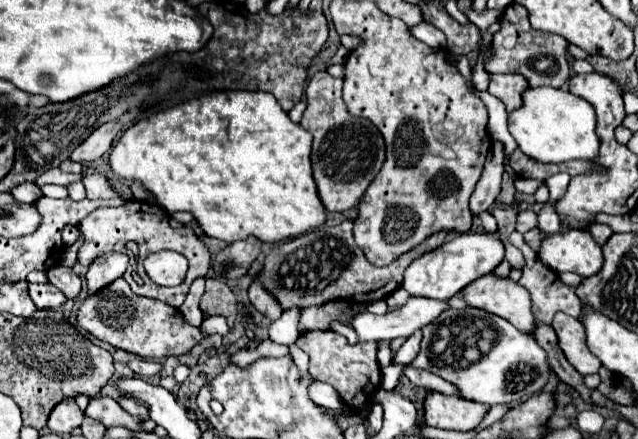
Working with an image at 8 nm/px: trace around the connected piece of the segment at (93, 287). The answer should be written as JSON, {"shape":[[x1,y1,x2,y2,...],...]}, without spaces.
{"shape":[[109,253,109,255,99,255,87,271,87,287,89,293,103,289,105,285,113,283,117,277,125,273,129,265,129,257,125,253]]}

